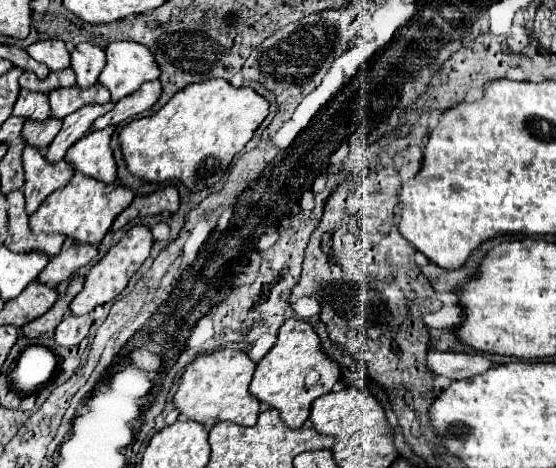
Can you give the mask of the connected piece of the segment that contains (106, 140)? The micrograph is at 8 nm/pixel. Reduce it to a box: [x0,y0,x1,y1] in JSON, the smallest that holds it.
[65,126,117,184]

